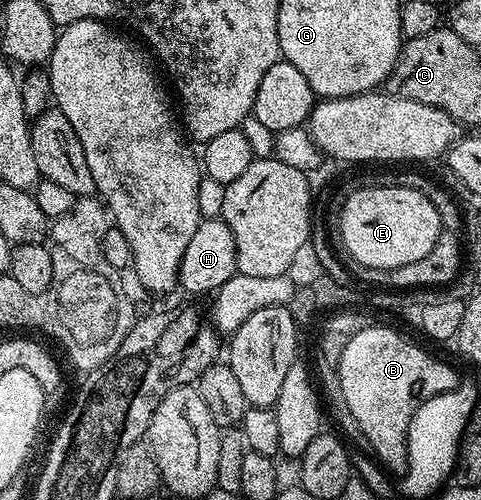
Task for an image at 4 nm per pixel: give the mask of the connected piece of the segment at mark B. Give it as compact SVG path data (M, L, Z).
M372 323L367 329L358 331L358 335L350 339L350 343L346 343L346 351L342 351L338 372L344 405L348 408L349 415L356 420L361 435L368 440L373 455L390 472L402 475L407 469L407 435L414 413L432 396L455 388L458 382L455 371L446 362L431 357L424 349L419 349L414 342L399 337L394 330Z

